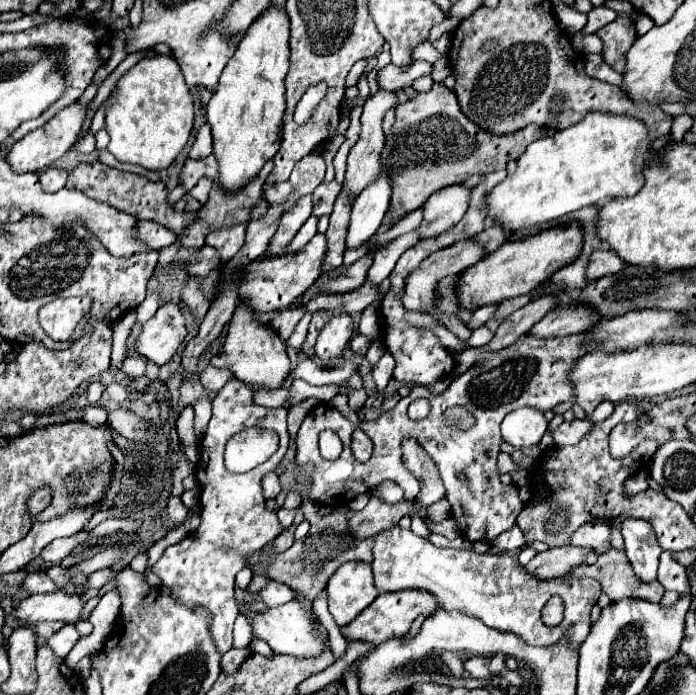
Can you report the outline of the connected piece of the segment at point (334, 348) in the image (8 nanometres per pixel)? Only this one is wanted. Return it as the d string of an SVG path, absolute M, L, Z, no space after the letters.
M350 314L332 316L316 340L316 356L320 360L332 360L342 356L352 334L354 334L354 324Z

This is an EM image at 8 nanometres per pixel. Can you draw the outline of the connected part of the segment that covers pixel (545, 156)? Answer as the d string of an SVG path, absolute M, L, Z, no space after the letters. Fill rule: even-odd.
M590 112L582 122L566 130L558 130L554 136L544 136L534 140L526 148L524 156L518 158L516 172L512 176L506 176L500 184L496 184L488 192L484 208L488 216L496 220L502 228L506 228L508 232L516 232L522 228L532 228L538 224L558 220L584 206L600 206L612 198L634 196L644 184L642 168L648 154L650 154L650 138L646 126L640 120L628 116Z

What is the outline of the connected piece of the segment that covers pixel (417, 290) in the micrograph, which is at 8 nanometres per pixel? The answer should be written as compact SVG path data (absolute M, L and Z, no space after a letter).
M460 240L448 248L442 248L438 252L434 252L432 256L428 256L426 260L422 260L422 264L418 268L414 268L406 280L404 286L404 296L402 296L402 304L406 310L418 310L418 312L428 312L428 314L436 314L432 300L434 298L434 290L438 280L446 278L446 276L456 276L460 272L464 272L466 268L470 268L472 264L476 264L478 260L484 258L484 248L480 244L476 244L474 240Z

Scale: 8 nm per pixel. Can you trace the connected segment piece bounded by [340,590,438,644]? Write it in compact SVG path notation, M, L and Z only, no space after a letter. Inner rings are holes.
M408 590L408 592L380 594L352 624L346 624L344 628L340 628L340 632L346 640L368 640L370 644L380 644L394 634L398 634L398 636L408 634L410 624L414 622L416 616L420 616L420 614L430 616L436 608L438 608L438 604L436 604L434 596L428 594L428 592Z

